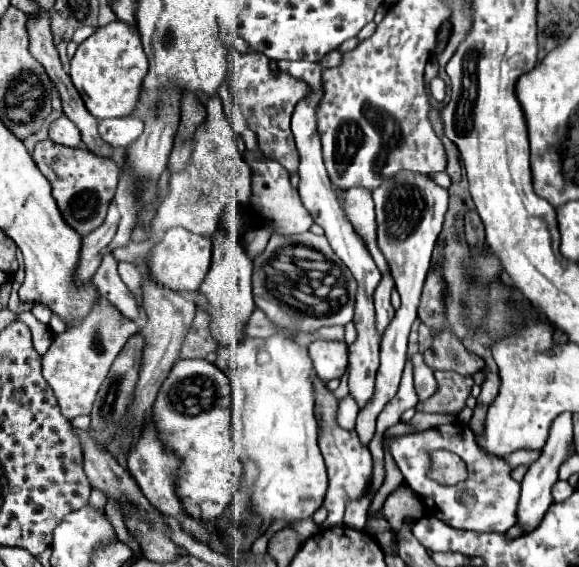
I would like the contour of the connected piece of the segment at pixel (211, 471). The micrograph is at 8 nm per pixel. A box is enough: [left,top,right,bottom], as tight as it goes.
[153,360,241,520]

